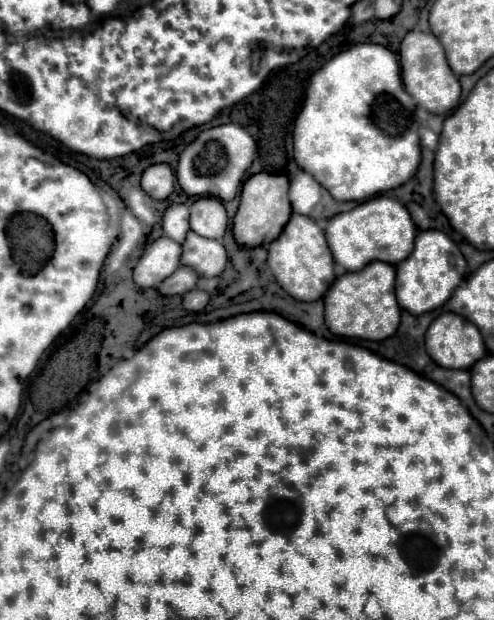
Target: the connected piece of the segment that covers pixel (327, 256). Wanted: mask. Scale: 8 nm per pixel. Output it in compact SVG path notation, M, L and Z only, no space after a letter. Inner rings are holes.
M292 214L290 222L284 226L278 240L268 248L268 268L274 274L276 282L296 300L314 302L330 288L334 282L334 260L326 244L324 230L308 216Z

